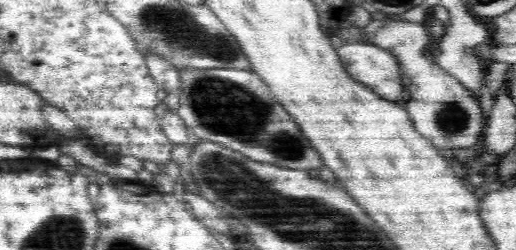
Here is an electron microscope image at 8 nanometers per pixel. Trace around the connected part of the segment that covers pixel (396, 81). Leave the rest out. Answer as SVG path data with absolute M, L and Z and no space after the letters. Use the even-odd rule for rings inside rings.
M362 40L347 43L336 49L339 62L356 81L366 84L378 96L390 100L405 100L402 92L407 94L406 88L400 81L400 67L394 55L387 50L377 47L372 42Z

